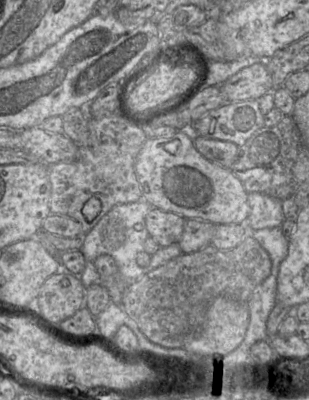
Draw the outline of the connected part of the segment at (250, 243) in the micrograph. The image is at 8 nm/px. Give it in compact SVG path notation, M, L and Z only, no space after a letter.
M249 233L238 246L230 250L219 250L209 244L199 251L182 253L145 274L126 289L125 279L113 257L100 255L94 265L111 301L122 306L151 342L165 348L183 348L201 327L213 299L224 296L247 302L254 290L270 275L272 262L268 252Z

